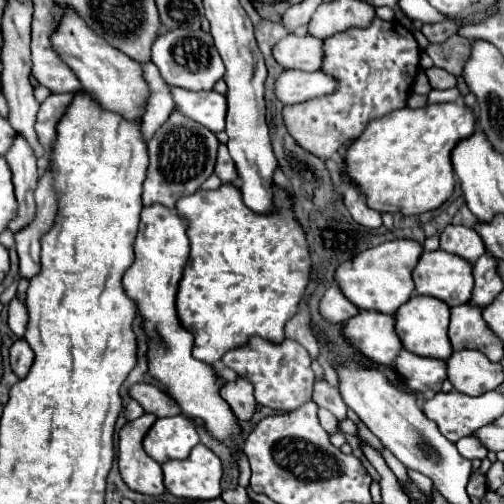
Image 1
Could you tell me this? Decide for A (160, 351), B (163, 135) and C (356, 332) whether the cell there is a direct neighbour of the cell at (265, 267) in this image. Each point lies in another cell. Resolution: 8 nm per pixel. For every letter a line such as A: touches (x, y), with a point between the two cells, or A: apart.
A: touches (177, 292)
B: touches (186, 195)
C: apart

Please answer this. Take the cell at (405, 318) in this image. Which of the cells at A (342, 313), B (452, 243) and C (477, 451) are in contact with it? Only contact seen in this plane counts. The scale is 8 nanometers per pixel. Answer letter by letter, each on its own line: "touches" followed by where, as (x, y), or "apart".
A: apart
B: apart
C: apart

